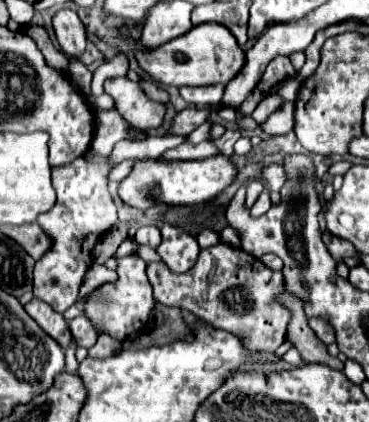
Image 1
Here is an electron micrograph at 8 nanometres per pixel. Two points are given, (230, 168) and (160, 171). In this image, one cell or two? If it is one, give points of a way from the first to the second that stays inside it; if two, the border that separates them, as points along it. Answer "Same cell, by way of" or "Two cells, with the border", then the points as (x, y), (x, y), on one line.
Same cell, by way of (225, 180), (177, 186)

